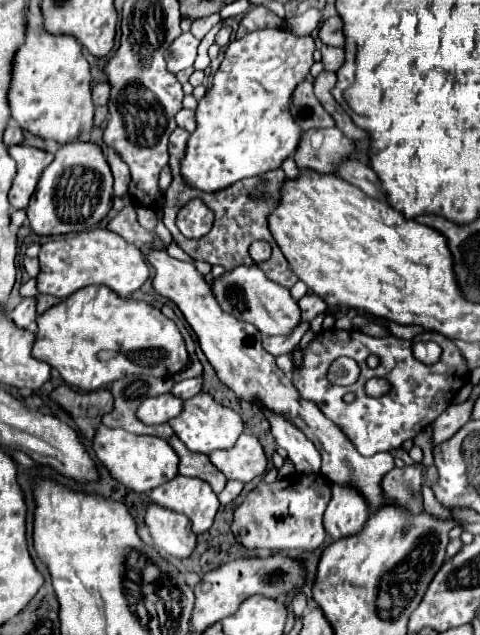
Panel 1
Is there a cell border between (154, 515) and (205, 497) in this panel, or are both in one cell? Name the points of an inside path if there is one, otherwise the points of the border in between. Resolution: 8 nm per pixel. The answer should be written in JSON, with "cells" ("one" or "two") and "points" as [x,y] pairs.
{"cells":"two","points":[[148,500],[187,516],[192,522],[192,531],[197,536]]}

